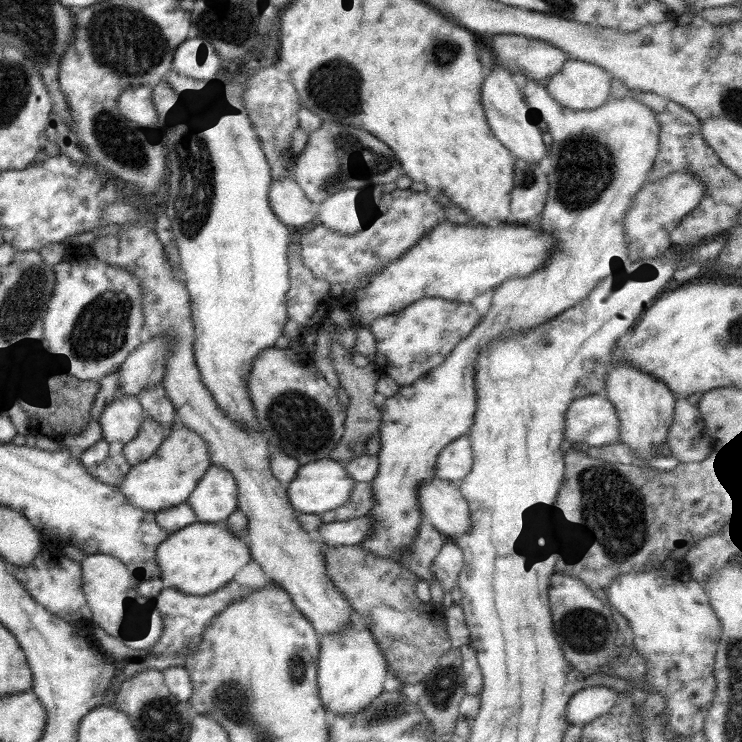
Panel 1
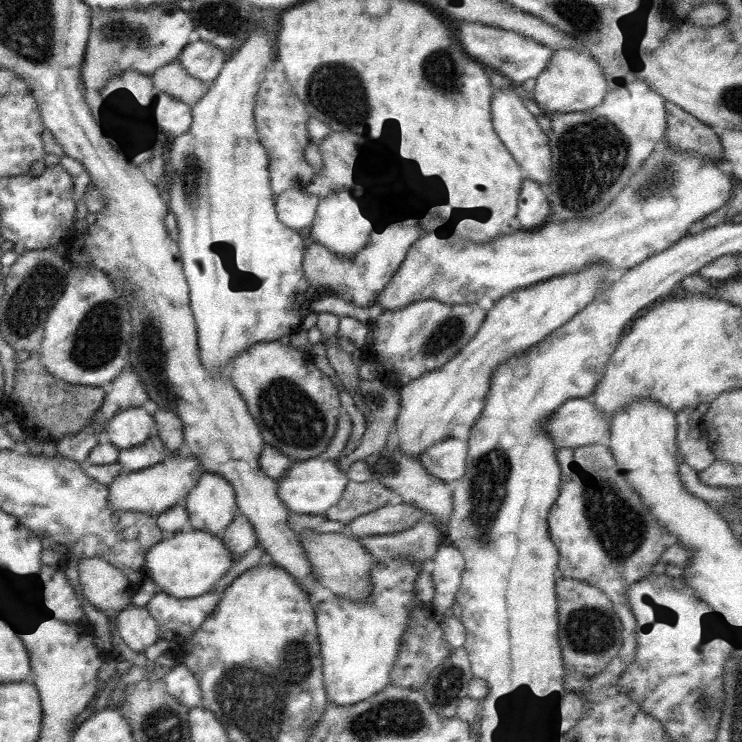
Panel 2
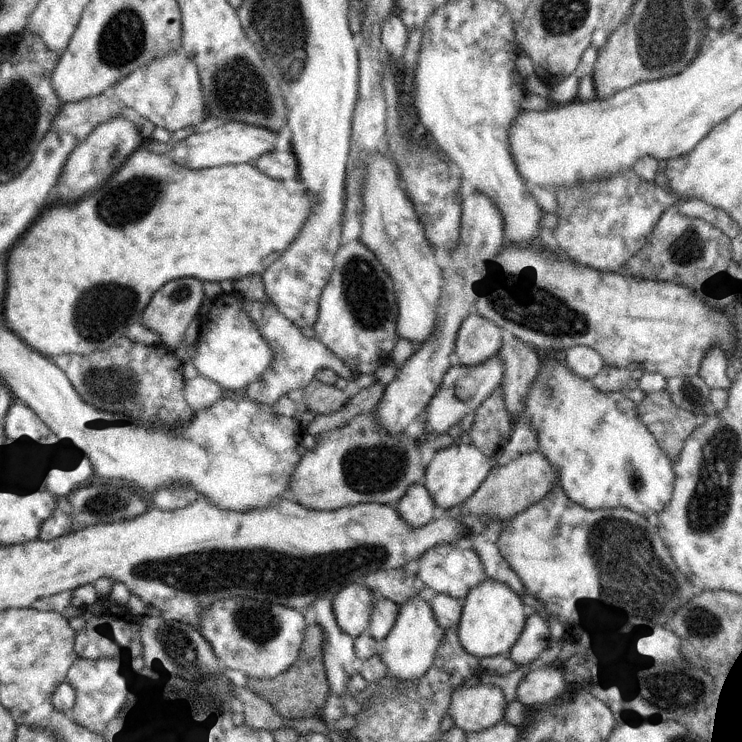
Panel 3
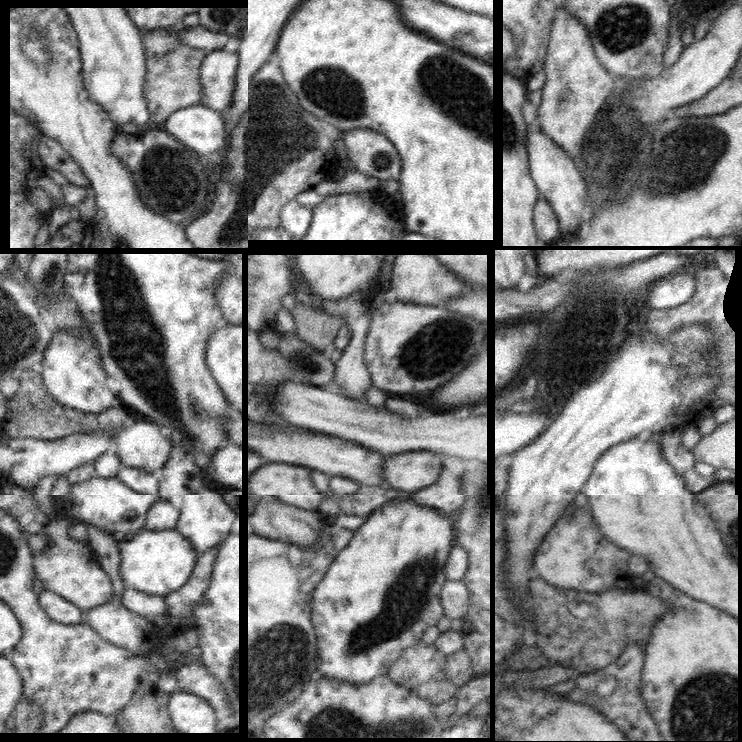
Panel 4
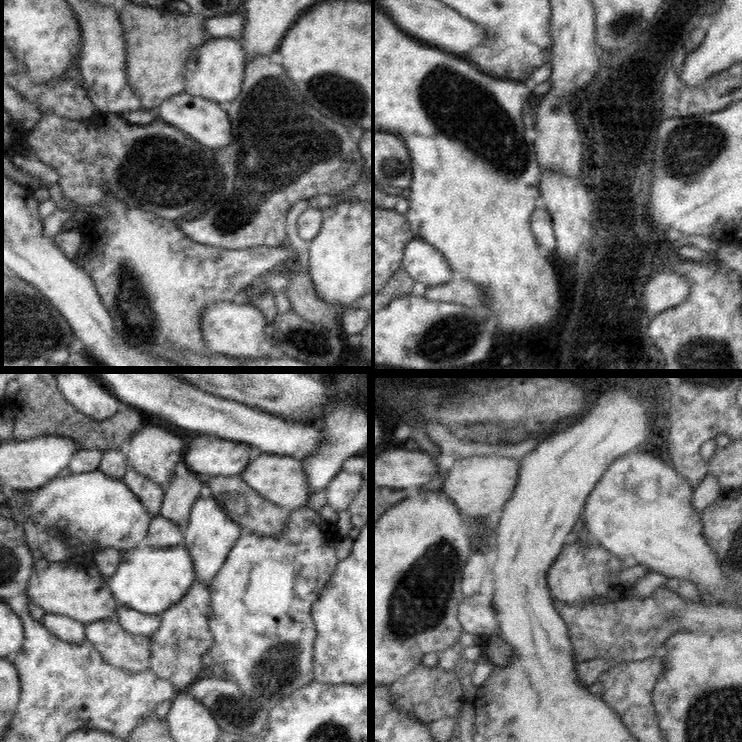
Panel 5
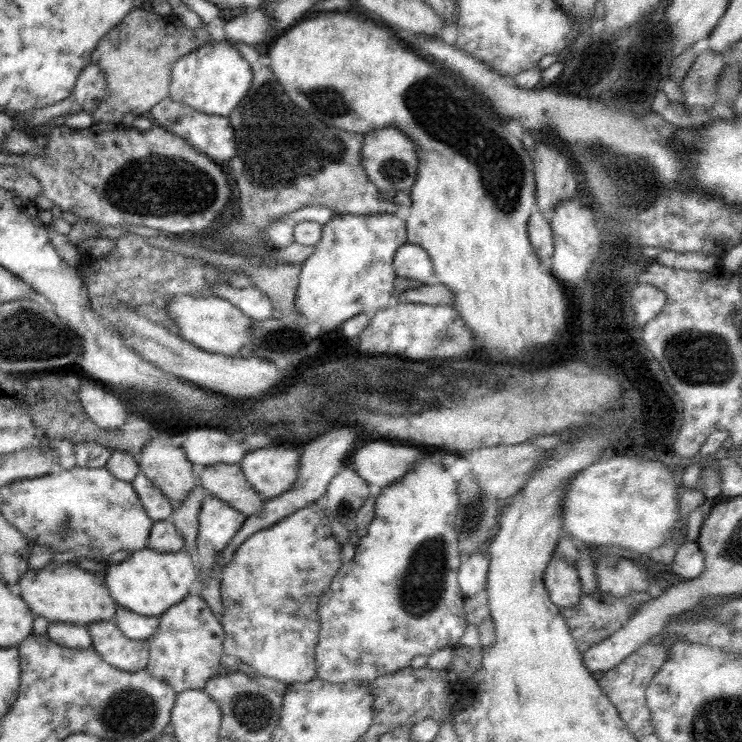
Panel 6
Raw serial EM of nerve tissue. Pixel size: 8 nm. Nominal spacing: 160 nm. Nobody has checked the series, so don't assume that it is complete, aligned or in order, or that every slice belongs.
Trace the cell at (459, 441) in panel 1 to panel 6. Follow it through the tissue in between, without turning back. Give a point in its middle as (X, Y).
(378, 464)

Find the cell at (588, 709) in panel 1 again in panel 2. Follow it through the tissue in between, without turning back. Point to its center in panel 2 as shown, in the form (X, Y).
(571, 706)

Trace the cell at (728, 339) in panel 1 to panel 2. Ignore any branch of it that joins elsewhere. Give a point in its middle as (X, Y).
(684, 353)

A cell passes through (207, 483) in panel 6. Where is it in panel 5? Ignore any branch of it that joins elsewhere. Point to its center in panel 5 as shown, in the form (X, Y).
(245, 507)

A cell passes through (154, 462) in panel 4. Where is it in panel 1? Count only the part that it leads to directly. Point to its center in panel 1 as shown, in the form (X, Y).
(122, 419)

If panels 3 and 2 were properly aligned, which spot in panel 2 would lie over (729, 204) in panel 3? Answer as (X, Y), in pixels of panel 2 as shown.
(647, 653)

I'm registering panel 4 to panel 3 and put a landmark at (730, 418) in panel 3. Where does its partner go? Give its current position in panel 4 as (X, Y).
(441, 720)

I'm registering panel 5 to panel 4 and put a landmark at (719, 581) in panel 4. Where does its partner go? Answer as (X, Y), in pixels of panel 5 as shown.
(727, 588)

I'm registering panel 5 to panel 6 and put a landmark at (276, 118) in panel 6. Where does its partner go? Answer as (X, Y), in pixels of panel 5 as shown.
(279, 112)

